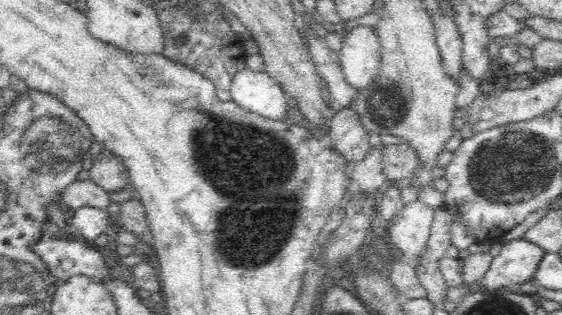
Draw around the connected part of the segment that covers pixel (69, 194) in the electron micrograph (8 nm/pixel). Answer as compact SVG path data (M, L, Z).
M92 180L70 183L62 195L62 207L70 214L82 207L94 207L106 210L112 203L109 192L100 188Z

